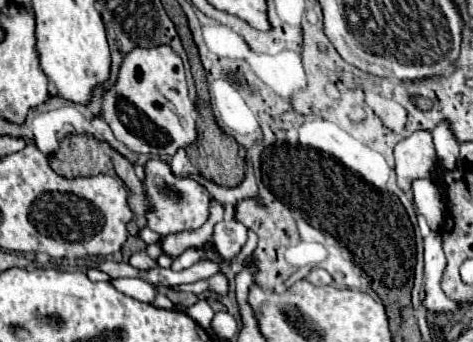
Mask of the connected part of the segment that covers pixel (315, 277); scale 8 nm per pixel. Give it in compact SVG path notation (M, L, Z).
M313 268L313 270L307 274L305 280L311 282L313 286L325 286L325 284L331 284L331 282L333 282L333 278L331 278L325 270L321 270L321 268Z

